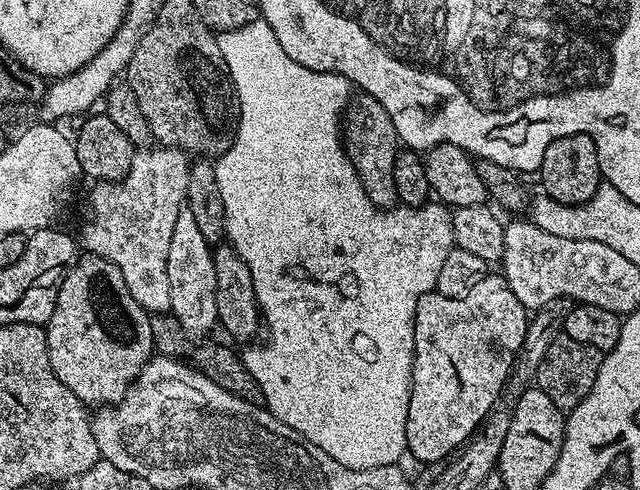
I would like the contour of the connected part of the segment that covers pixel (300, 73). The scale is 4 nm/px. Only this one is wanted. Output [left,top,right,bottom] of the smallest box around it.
[215,18,455,470]

